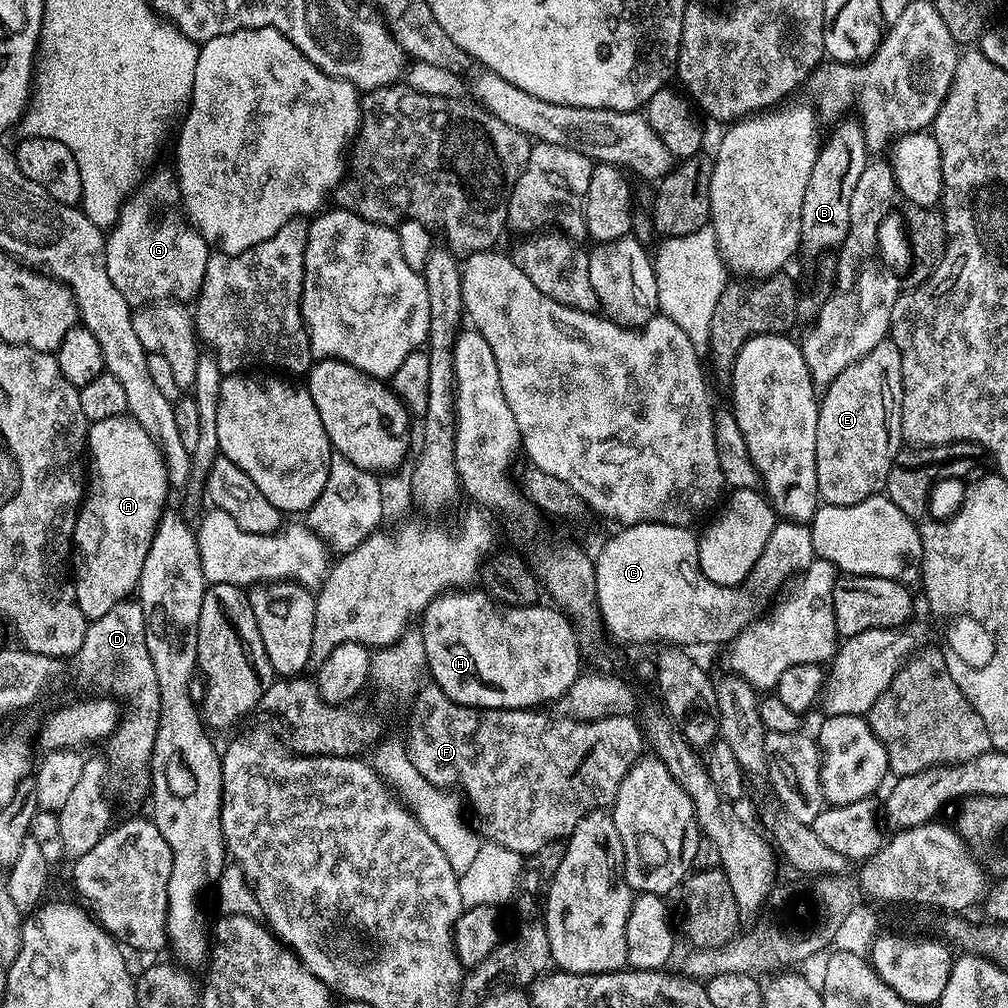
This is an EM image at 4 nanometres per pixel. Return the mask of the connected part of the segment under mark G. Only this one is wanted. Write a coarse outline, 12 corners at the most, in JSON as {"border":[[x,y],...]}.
{"border":[[171,171],[125,199],[106,274],[133,306],[199,297],[210,244],[184,218]]}

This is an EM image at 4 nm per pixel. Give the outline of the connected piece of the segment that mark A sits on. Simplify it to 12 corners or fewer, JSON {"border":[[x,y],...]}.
{"border":[[130,414],[89,423],[72,538],[91,622],[139,589],[164,455]]}

